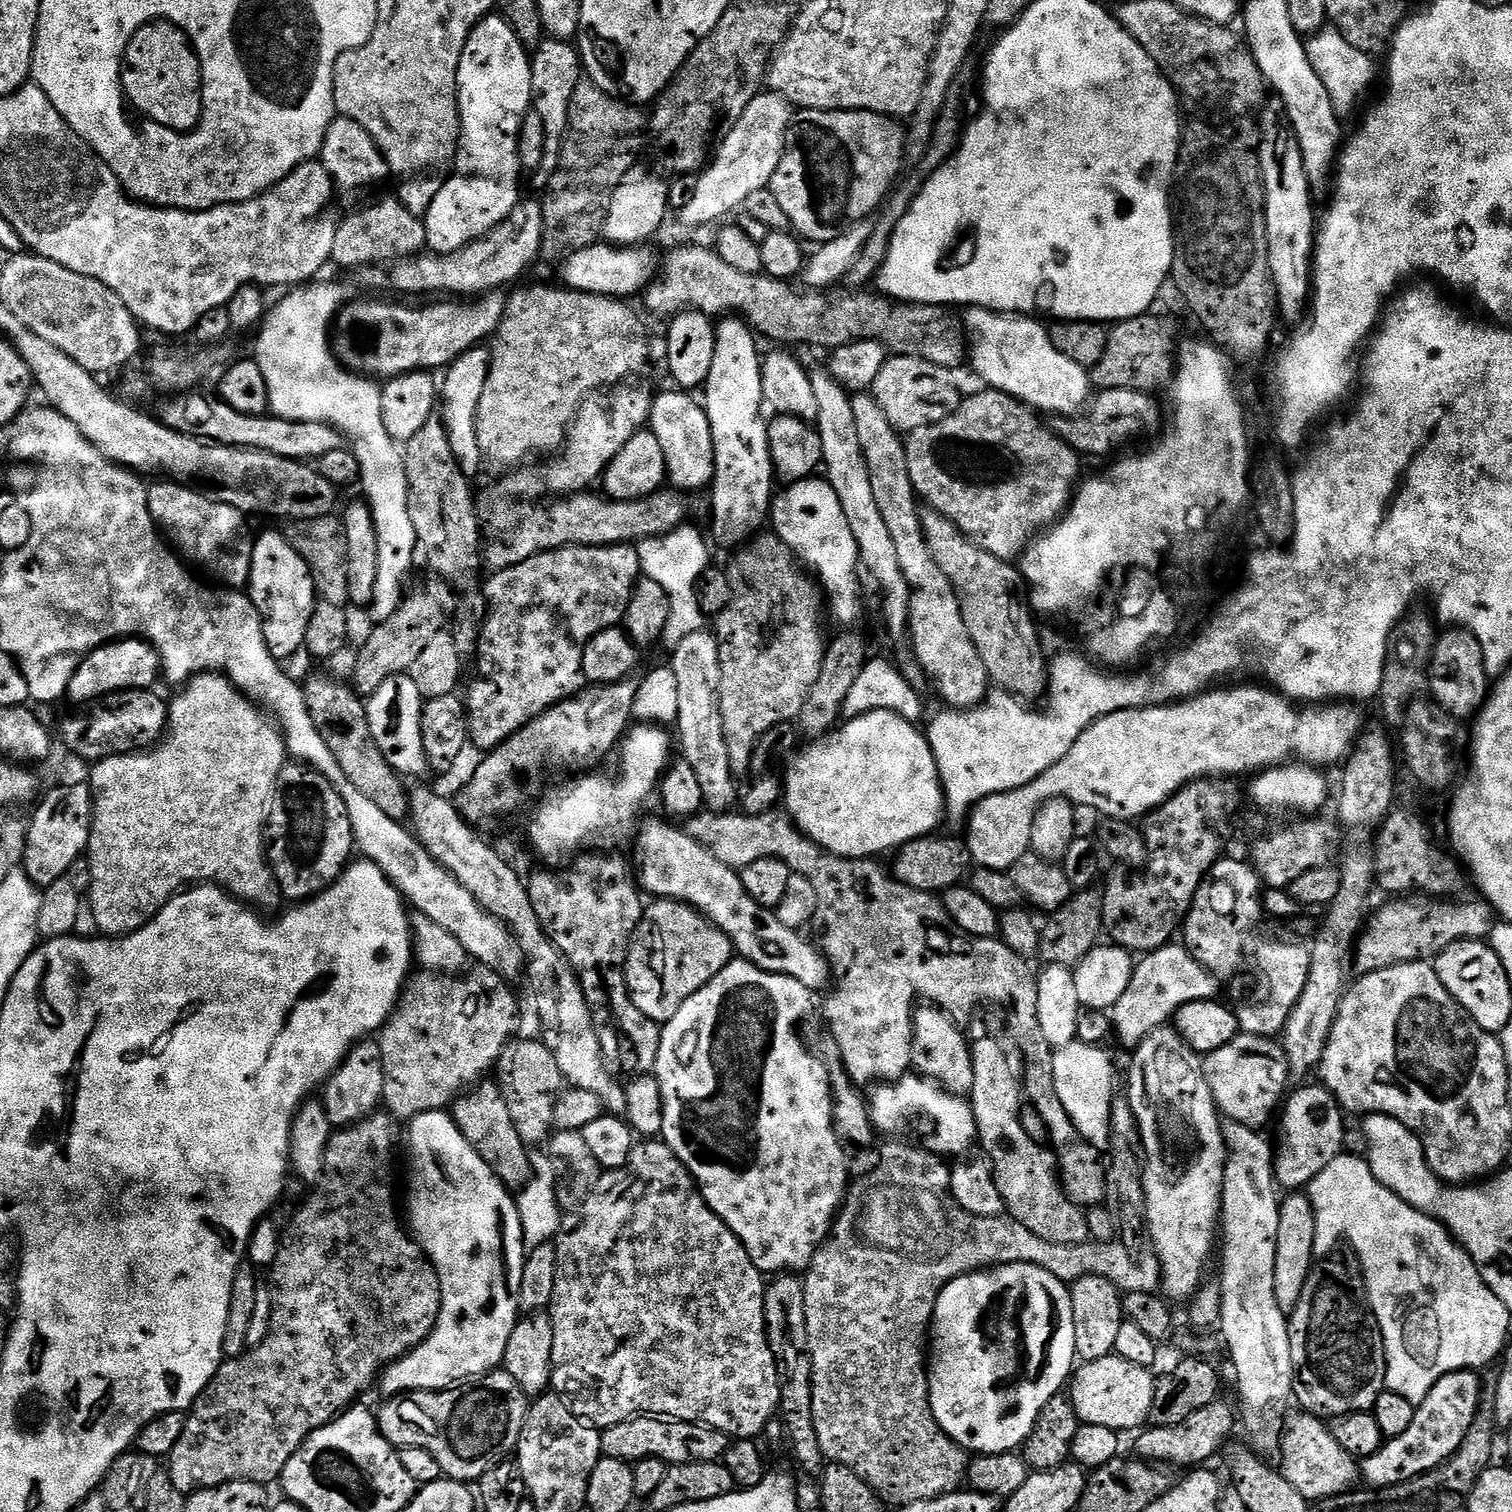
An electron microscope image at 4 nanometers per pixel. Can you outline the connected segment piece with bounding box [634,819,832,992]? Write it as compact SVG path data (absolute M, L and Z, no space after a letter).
M664 819L665 821L646 820L639 825L638 835L634 840L634 845L636 844L636 864L634 860L634 868L638 873L639 887L649 897L652 895L652 898L679 900L689 904L705 920L709 920L712 925L720 928L728 935L733 949L743 959L758 965L763 972L777 972L783 976L789 976L798 982L802 982L813 992L819 992L828 980L831 981L831 968L819 947L811 939L808 941L804 934L801 934L797 929L782 926L782 922L778 922L773 909L758 906L758 902L754 902L754 898L750 898L750 894L746 894L746 886L742 886L740 873L737 869L718 862L718 858L714 858L714 854L710 854L702 846L698 846L698 842L694 842L694 838L686 835L683 827L676 825L675 828L674 825L667 824L667 822L672 823L667 819Z

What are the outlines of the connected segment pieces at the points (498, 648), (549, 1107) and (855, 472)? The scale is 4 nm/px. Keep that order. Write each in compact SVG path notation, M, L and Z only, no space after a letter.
M571 544L568 548L539 552L534 558L526 558L526 562L489 575L488 585L482 588L486 611L478 645L481 676L466 695L468 735L473 749L481 748L484 754L493 752L545 710L584 691L582 658L586 646L601 626L616 626L623 621L641 576L640 559L632 544L608 544L604 548Z
M530 1040L513 1045L514 1054L506 1052L501 1056L496 1067L496 1082L500 1092L506 1098L510 1116L518 1129L519 1137L524 1144L540 1146L551 1137L555 1127L555 1110L559 1096L564 1088L564 1079L554 1057L543 1041Z
M813 369L810 378L818 405L816 429L822 438L822 468L823 471L828 471L828 485L832 487L834 494L838 494L838 502L842 502L842 514L846 514L846 522L850 522L850 534L854 534L854 542L860 548L863 571L872 575L873 582L884 595L884 620L894 635L903 637L908 626L908 607L912 592L908 588L902 565L898 562L894 538L890 538L890 530L886 530L886 522L882 522L882 513L878 511L878 502L874 502L874 489L870 486L866 458L859 443L858 429L855 428L851 395L829 375L827 369Z

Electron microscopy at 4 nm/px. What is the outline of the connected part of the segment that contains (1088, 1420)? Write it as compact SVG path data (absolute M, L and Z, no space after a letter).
M1115 1354L1101 1360L1089 1360L1081 1363L1075 1369L1070 1380L1070 1399L1081 1424L1093 1424L1094 1426L1106 1426L1110 1430L1121 1434L1127 1434L1131 1428L1140 1430L1149 1423L1148 1415L1154 1402L1154 1390L1157 1377L1149 1369L1142 1366L1134 1366L1134 1362L1126 1362L1121 1356Z

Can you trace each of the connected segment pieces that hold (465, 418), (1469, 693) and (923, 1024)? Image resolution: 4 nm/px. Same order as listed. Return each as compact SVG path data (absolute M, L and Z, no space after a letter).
M477 346L471 348L469 352L463 352L453 364L448 365L443 373L445 376L444 384L442 380L442 419L448 431L448 441L454 450L454 458L461 472L469 478L475 477L475 472L481 471L482 468L476 433L476 415L478 414L478 402L482 402L482 386L486 386L489 359L489 349Z
M1455 626L1441 631L1432 651L1432 667L1428 678L1431 699L1454 719L1468 722L1484 705L1490 691L1490 677L1484 665L1482 646L1474 634Z
M931 1002L921 1003L912 1014L912 1063L919 1075L938 1081L953 1096L968 1098L974 1090L972 1044L964 1037L956 1020L953 1013Z

